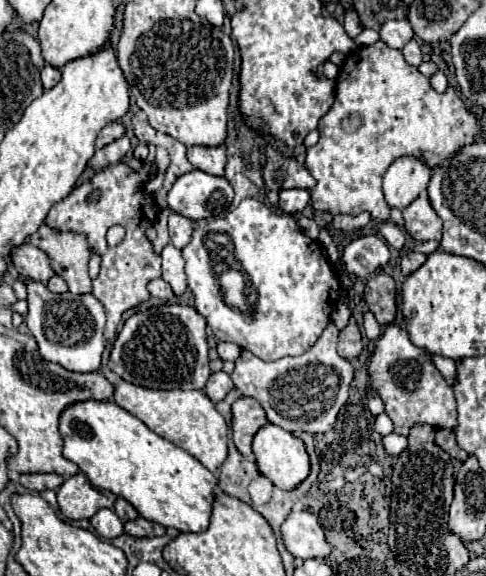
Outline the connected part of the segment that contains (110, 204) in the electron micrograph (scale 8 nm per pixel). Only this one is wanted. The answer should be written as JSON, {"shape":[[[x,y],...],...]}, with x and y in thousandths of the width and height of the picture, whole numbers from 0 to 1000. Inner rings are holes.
{"shape":[[[237,283],[237,286],[224,286],[208,297],[200,297],[179,318],[154,325],[134,345],[126,345],[121,352],[113,352],[97,373],[97,387],[105,394],[117,394],[121,401],[163,401],[163,405],[175,405],[179,415],[183,415],[183,425],[191,436],[200,436],[212,450],[208,450],[208,470],[200,477],[200,484],[191,488],[191,512],[216,530],[216,540],[220,540],[220,564],[216,564],[216,585],[220,589],[237,589],[241,585],[241,575],[249,568],[249,557],[253,557],[253,543],[294,523],[307,519],[307,505],[302,505],[302,491],[311,484],[323,484],[331,481],[331,446],[315,439],[311,432],[311,418],[298,411],[298,398],[311,394],[319,384],[323,384],[323,370],[319,370],[319,342],[302,339],[286,321],[298,314],[302,300],[311,297],[311,290],[294,286],[294,293],[286,300],[274,300],[265,286],[257,283]],[[233,391],[249,391],[257,394],[257,415],[237,425],[237,429],[220,429],[220,418],[216,418],[216,405],[224,394]]]}

